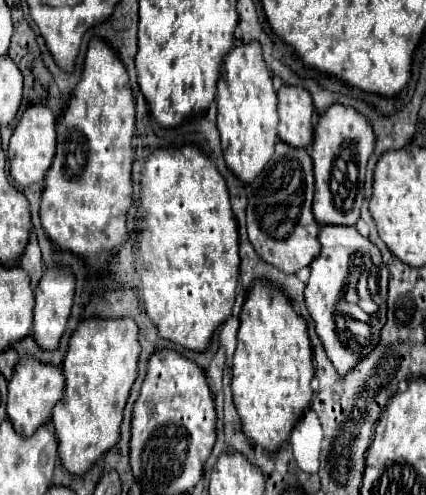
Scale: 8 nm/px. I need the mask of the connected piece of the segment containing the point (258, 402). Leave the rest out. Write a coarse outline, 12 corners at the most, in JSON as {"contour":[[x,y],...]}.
{"contour":[[249,291],[233,355],[247,439],[275,453],[311,407],[307,323]]}

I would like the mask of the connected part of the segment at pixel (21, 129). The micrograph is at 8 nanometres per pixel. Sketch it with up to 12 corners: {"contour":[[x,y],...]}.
{"contour":[[31,105],[7,155],[27,187],[45,179],[55,155],[57,117]]}

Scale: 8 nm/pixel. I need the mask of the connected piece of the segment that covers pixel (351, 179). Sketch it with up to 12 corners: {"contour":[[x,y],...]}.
{"contour":[[353,107],[315,127],[313,215],[355,225],[375,135]]}

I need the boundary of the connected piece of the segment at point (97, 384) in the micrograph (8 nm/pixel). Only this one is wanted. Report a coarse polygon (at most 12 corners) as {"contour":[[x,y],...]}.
{"contour":[[133,319],[81,321],[53,409],[83,477],[121,437],[141,351]]}

